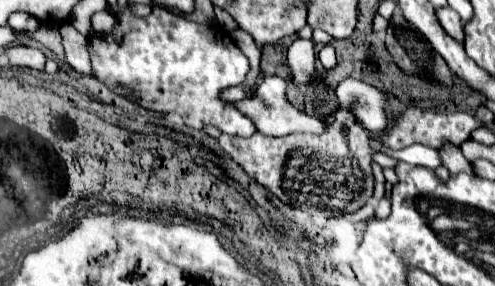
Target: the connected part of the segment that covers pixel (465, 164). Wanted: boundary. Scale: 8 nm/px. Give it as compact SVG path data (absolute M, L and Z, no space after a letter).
M442 144L442 148L438 150L440 154L440 160L442 160L442 166L448 168L450 176L458 176L462 172L466 174L474 174L474 168L472 168L472 162L466 160L462 156L462 148L456 146L456 144Z

